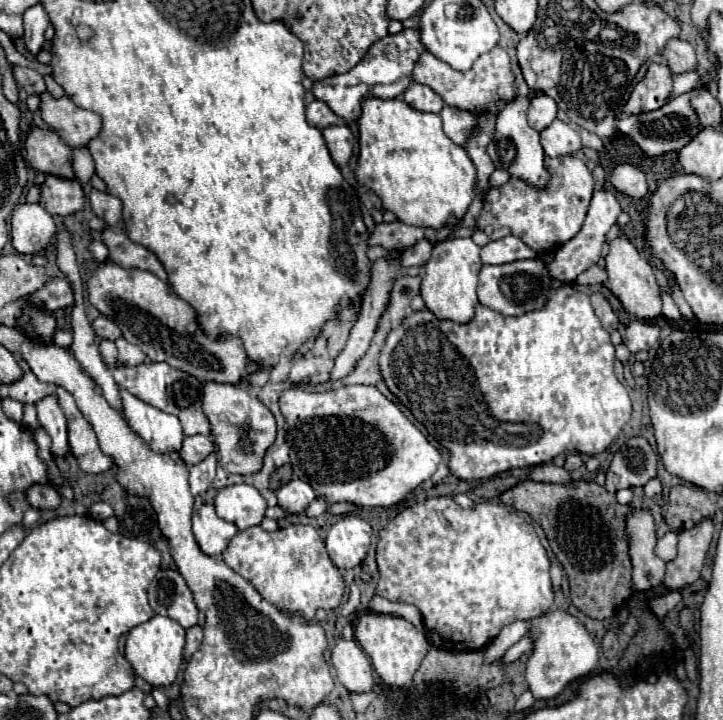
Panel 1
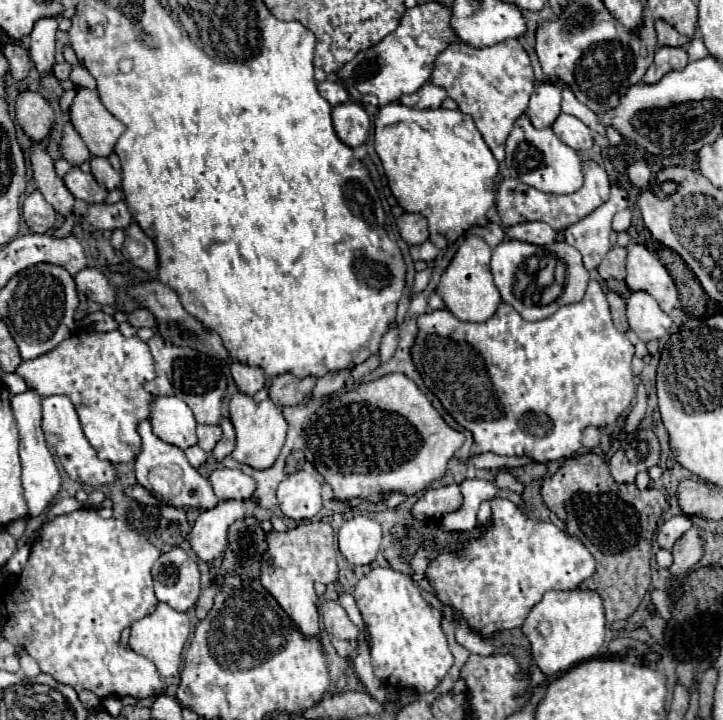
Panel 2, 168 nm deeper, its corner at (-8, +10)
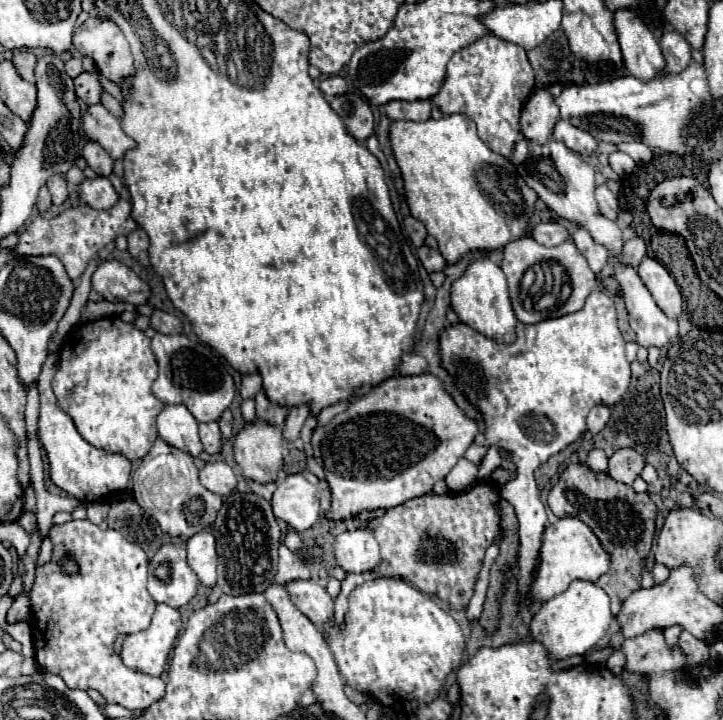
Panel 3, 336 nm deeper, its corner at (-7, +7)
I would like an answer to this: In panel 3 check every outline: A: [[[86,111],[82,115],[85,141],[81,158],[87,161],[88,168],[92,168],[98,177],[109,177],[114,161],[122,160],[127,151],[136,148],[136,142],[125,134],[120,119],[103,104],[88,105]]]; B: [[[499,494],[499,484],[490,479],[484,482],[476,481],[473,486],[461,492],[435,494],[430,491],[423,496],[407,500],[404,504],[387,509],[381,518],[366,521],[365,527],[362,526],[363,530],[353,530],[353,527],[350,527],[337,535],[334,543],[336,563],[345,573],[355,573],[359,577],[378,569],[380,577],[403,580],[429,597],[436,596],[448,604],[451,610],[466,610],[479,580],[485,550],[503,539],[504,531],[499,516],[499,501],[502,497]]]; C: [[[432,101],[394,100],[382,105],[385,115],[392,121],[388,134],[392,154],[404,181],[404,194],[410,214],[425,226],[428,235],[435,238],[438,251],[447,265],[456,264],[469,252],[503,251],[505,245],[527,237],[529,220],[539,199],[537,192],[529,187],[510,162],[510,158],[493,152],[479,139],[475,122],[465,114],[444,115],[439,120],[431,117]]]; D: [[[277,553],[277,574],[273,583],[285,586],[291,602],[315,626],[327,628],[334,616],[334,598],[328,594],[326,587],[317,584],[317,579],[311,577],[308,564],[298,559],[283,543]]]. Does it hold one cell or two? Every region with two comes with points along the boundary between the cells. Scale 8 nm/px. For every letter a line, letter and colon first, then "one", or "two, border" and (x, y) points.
A: two, border (85, 138), (96, 141), (114, 160)
B: two, border (364, 527), (370, 531), (378, 544), (380, 556), (378, 568)
C: two, border (430, 117), (424, 120), (398, 119), (392, 121)
D: two, border (310, 577), (307, 579), (294, 578), (283, 584)

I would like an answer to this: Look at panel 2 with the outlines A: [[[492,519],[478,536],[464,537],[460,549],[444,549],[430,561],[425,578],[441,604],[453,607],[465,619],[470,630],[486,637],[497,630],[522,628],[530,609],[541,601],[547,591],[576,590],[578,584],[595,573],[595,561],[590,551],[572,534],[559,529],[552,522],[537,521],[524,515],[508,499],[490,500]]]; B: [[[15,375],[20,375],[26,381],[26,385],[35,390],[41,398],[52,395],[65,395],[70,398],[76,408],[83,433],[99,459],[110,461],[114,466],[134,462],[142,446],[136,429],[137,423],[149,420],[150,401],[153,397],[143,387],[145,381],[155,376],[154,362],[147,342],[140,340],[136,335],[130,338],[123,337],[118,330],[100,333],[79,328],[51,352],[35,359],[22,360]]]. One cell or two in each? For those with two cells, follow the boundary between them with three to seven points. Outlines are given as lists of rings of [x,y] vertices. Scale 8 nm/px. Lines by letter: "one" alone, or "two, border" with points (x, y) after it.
A: one
B: one

